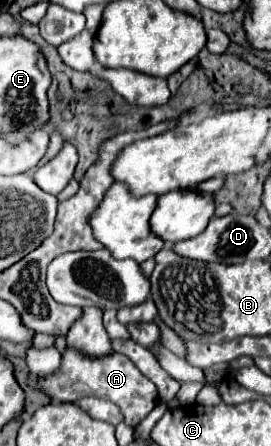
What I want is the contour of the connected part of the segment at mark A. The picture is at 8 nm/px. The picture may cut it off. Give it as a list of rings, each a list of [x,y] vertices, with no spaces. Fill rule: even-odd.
[[[66,348],[62,352],[62,364],[56,372],[40,378],[34,374],[28,374],[28,382],[30,388],[40,390],[42,394],[46,394],[52,402],[76,402],[84,396],[96,396],[102,400],[110,400],[116,406],[120,406],[122,414],[124,414],[124,422],[128,426],[138,426],[159,402],[158,390],[152,382],[148,380],[130,358],[126,358],[124,354],[118,352],[110,352],[102,358],[90,358],[88,354],[84,354],[78,348]]]

